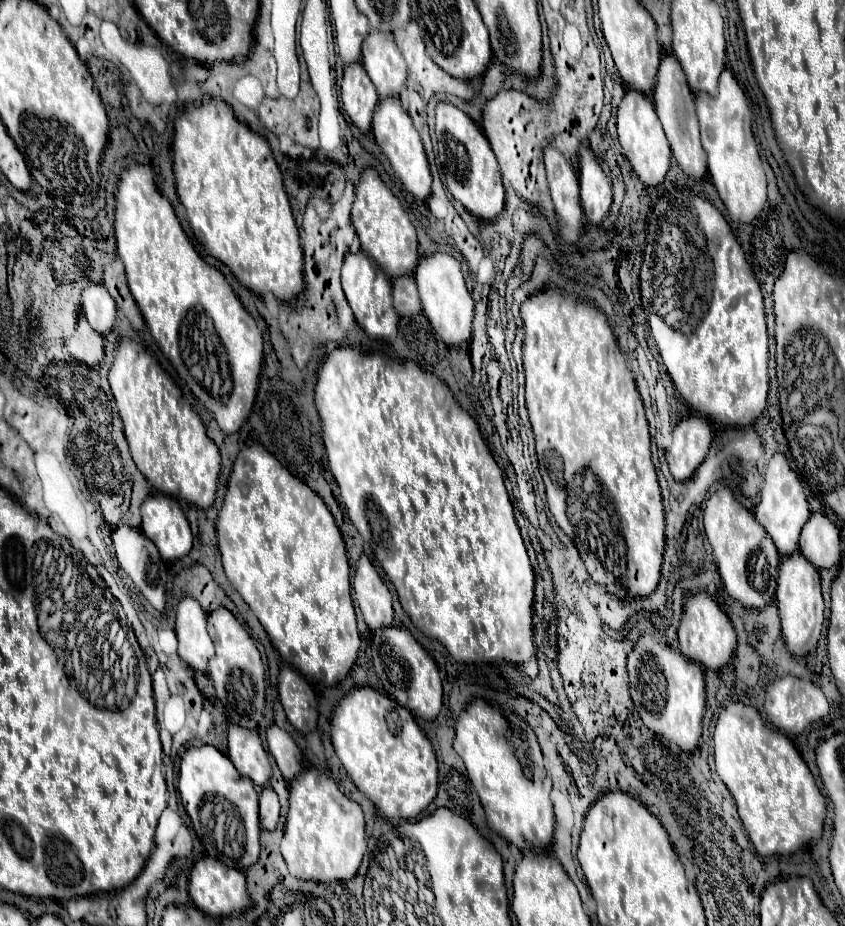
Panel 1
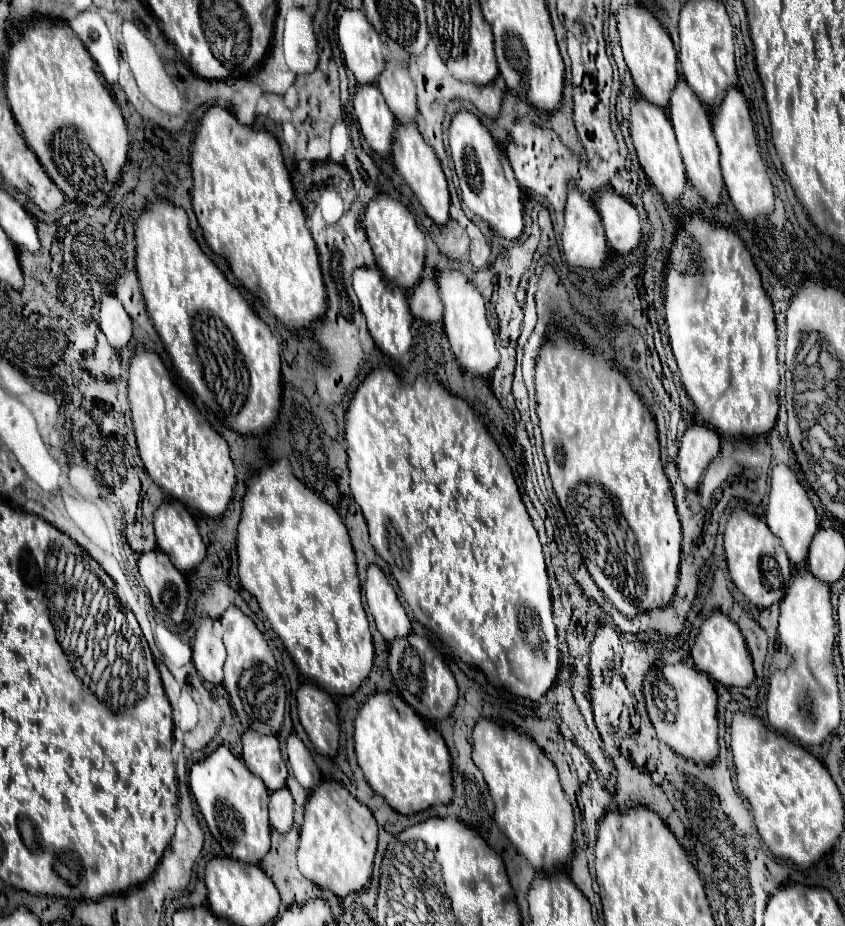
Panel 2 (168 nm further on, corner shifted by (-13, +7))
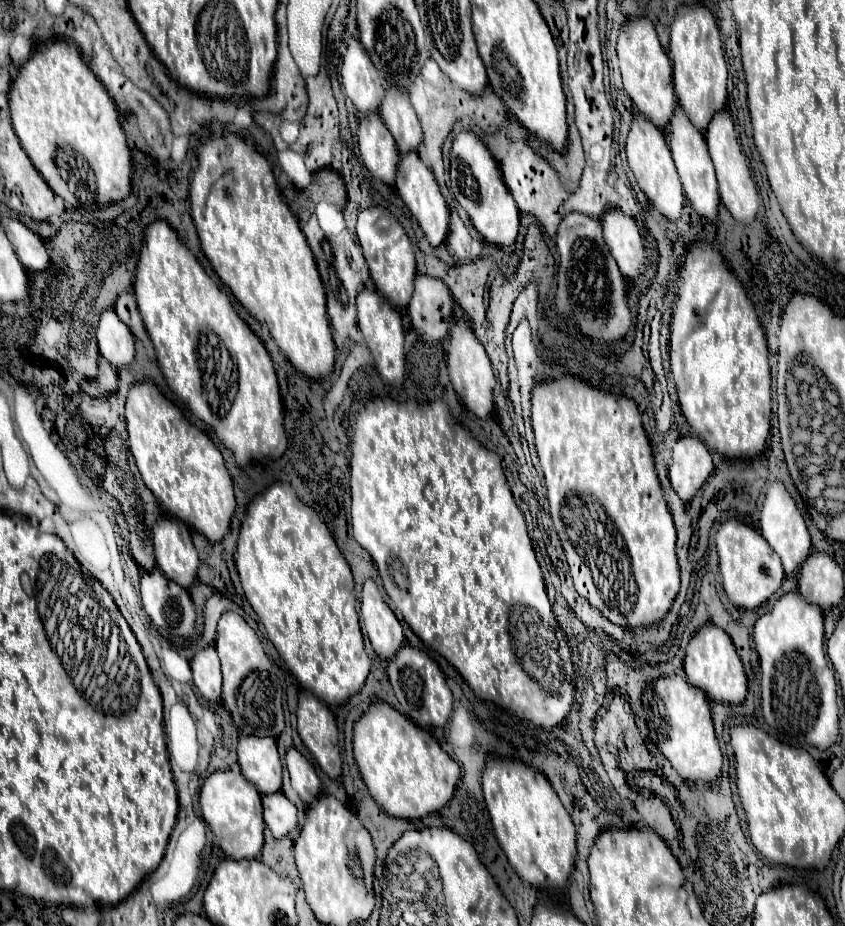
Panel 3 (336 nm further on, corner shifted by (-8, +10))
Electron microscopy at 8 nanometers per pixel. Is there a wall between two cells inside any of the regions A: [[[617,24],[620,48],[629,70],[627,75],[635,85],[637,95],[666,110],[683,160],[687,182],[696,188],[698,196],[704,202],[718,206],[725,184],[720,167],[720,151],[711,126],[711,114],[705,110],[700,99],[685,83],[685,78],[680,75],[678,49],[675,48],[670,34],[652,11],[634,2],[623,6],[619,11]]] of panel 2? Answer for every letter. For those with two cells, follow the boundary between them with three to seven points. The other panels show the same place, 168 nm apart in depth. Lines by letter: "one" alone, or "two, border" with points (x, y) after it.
A: two, border (680, 75), (671, 90), (666, 109)

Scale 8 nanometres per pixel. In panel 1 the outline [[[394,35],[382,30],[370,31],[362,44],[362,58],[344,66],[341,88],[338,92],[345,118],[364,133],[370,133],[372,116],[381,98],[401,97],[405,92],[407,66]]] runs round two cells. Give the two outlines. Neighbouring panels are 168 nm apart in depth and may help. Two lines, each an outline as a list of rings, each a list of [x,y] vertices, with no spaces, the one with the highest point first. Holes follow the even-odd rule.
[[[382,30],[370,31],[362,44],[362,58],[360,62],[367,69],[377,91],[378,98],[401,97],[405,92],[407,66],[402,50],[397,47],[394,35]]]
[[[357,61],[344,66],[338,92],[345,118],[364,133],[370,133],[372,116],[380,102],[377,91],[363,63]]]

